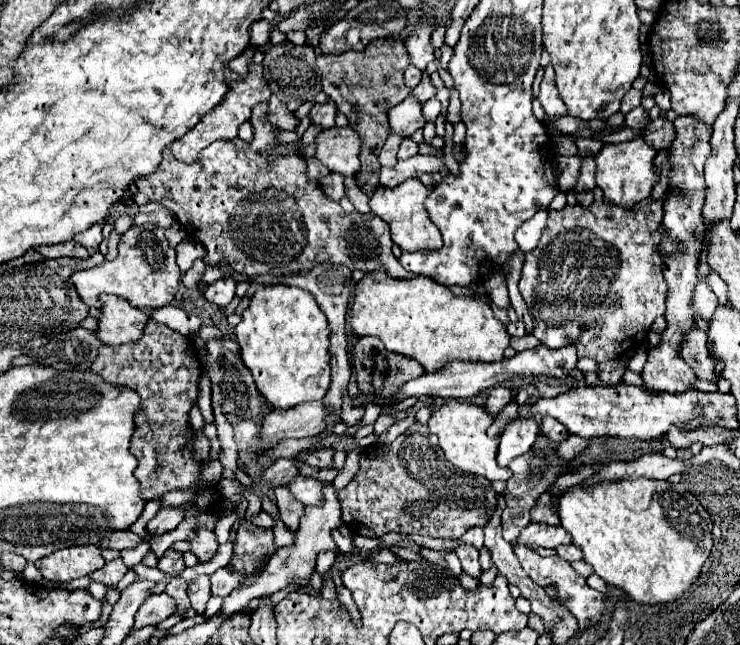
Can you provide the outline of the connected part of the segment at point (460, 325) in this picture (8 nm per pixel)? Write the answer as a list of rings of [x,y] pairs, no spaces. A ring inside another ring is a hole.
[[[384,268],[364,274],[356,284],[348,322],[360,336],[380,338],[388,352],[416,358],[426,372],[442,370],[454,360],[498,362],[510,344],[506,326],[494,318],[486,302],[472,296],[456,296],[450,288],[426,276],[396,280],[384,274]]]

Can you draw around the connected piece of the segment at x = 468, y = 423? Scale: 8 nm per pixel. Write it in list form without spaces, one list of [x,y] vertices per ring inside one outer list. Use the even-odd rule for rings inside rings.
[[[448,400],[444,406],[434,410],[428,422],[428,428],[432,434],[438,436],[440,446],[444,448],[444,454],[448,456],[448,460],[460,470],[480,474],[488,480],[508,480],[512,476],[512,470],[502,468],[496,462],[500,440],[490,438],[486,432],[492,426],[492,422],[494,422],[494,416],[488,416],[488,412],[484,412],[482,406],[466,402],[466,400]]]

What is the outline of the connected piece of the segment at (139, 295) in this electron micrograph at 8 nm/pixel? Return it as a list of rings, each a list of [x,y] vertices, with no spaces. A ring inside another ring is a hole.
[[[152,224],[132,226],[126,234],[122,234],[118,256],[110,262],[104,262],[90,270],[80,270],[72,274],[72,284],[76,286],[78,296],[90,306],[98,308],[100,294],[114,294],[130,302],[140,310],[154,310],[170,304],[180,288],[180,268],[176,264],[176,252],[170,248],[164,230]]]

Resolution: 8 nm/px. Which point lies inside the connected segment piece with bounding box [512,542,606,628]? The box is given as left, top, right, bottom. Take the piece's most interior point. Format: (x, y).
(588, 606)

